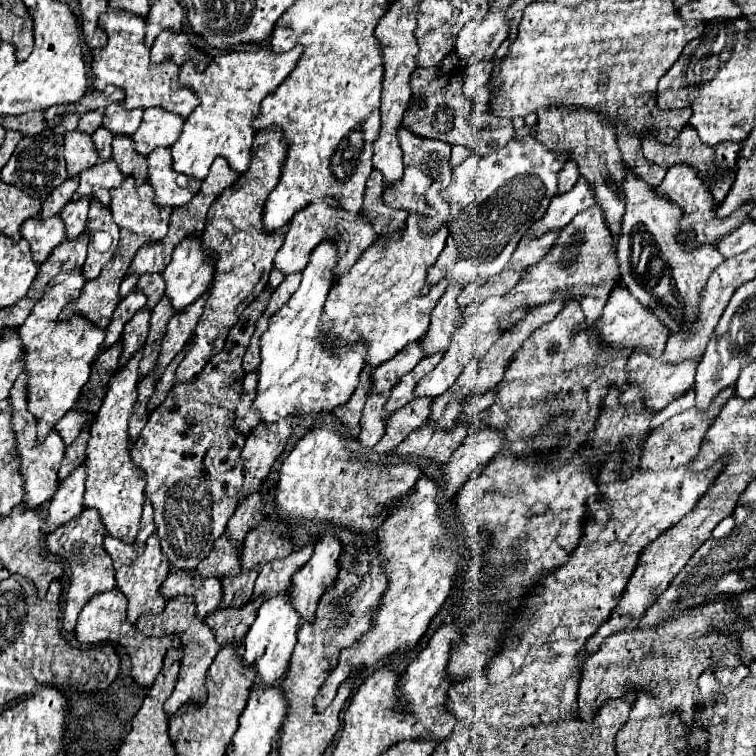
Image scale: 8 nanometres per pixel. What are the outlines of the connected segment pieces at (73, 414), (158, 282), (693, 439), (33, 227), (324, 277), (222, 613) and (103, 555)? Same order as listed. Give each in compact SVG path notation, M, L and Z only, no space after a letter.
M70 410L66 412L66 416L56 424L58 432L62 432L62 440L70 446L78 436L80 432L86 428L86 426L92 426L96 420L96 414L94 412L78 412L78 410Z
M144 274L136 284L142 292L148 294L148 308L154 308L164 296L164 278L160 274Z
M734 386L724 388L708 406L708 410L698 410L698 408L690 408L686 412L676 414L674 418L666 420L662 426L658 426L656 430L650 432L650 436L646 438L644 446L642 446L642 460L640 466L642 468L654 468L654 470L662 470L662 468L676 468L678 464L690 462L696 458L700 444L708 432L708 428L712 426L714 418L718 416L718 412L722 410L722 406L726 404L728 398L734 396Z
M60 216L50 218L30 218L22 224L20 234L24 240L30 242L30 248L34 248L34 258L38 262L44 262L46 256L66 238L66 226Z
M324 240L318 244L318 248L312 252L308 266L302 270L302 282L298 290L290 296L284 308L280 308L268 324L268 330L262 334L262 362L258 366L258 396L254 400L254 408L260 410L262 422L276 422L282 416L288 414L310 414L310 412L324 412L332 410L340 404L344 404L356 386L360 384L360 372L366 364L366 344L362 340L354 344L334 344L334 348L326 346L326 338L322 338L322 312L328 298L328 292L334 286L336 274L334 268L338 264L338 246L334 240Z
M262 596L256 600L250 600L242 606L228 606L228 608L218 608L214 614L206 618L206 624L214 628L218 642L224 646L226 642L242 642L244 634L248 632L250 624L254 622L256 610L262 604Z
M84 508L76 518L58 526L46 538L46 548L70 566L70 588L66 592L66 608L62 622L66 630L74 630L80 610L94 594L112 590L116 586L116 576L114 576L116 570L112 566L110 554L104 550L104 536L106 536L106 526L102 524L100 512L96 508Z

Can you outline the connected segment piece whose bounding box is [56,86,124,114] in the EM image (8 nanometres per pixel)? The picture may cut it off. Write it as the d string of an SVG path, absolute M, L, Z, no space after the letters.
M108 86L104 90L88 90L76 104L68 104L68 106L56 106L58 114L60 112L90 112L90 110L96 110L96 108L102 108L102 106L108 106L112 102L118 102L118 100L124 100L124 90L122 88L116 88L116 86Z

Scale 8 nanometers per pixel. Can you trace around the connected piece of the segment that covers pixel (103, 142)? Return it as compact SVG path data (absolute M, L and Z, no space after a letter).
M98 128L94 134L94 146L98 148L98 152L100 152L100 158L102 160L106 160L106 158L110 158L112 156L112 138L114 138L114 134L108 130L108 128Z

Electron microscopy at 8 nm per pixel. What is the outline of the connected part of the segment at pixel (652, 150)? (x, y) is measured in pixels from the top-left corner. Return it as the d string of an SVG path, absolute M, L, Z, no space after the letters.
M688 124L688 126L682 128L682 132L670 144L660 144L658 136L654 132L648 132L642 138L642 150L646 152L648 160L654 160L662 168L670 168L672 164L680 164L680 162L698 168L698 174L702 176L702 182L714 194L714 202L720 204L726 198L726 194L728 194L728 190L730 190L732 182L734 182L734 176L736 176L736 156L740 152L740 144L738 142L722 142L718 146L704 146L704 142L698 138L694 128Z

